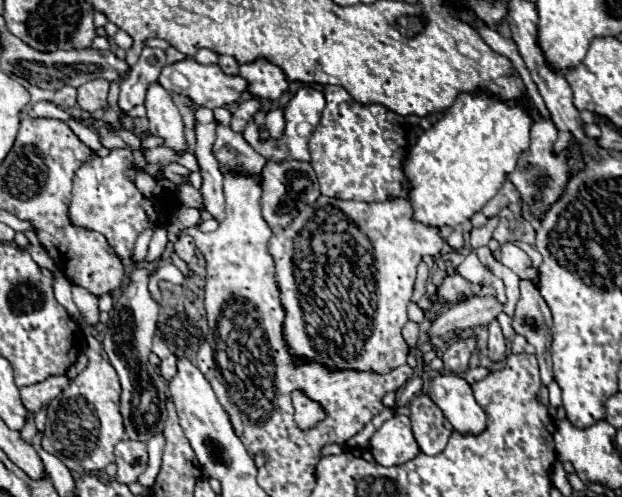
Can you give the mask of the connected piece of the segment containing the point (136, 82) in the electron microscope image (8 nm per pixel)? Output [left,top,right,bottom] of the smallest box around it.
[119,46,167,114]

